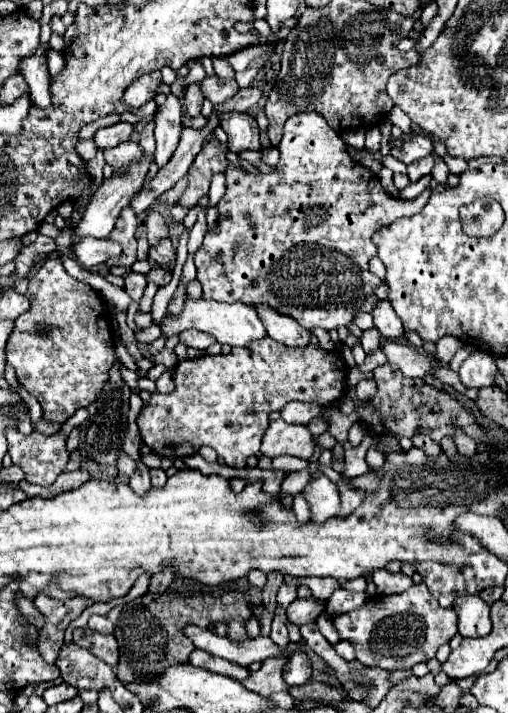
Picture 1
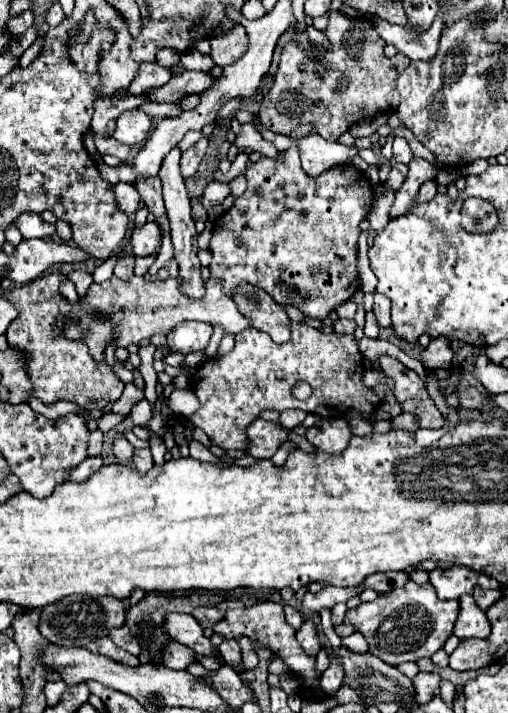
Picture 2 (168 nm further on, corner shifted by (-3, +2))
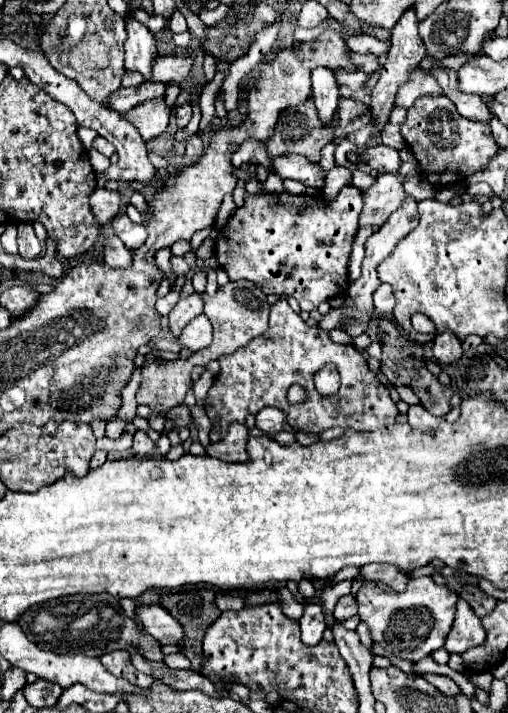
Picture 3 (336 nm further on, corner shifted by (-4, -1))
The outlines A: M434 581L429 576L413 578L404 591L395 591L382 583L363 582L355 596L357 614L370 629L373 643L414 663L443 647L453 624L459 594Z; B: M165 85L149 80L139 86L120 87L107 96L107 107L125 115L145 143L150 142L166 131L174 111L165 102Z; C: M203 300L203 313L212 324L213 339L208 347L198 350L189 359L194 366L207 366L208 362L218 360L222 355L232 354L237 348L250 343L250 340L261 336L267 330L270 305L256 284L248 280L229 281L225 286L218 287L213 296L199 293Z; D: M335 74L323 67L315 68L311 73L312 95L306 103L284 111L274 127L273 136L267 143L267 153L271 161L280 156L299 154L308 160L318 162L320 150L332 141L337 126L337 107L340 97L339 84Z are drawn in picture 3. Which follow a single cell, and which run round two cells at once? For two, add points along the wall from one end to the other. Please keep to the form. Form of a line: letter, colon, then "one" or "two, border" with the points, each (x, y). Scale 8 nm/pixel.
A: one
B: two, border (164, 97), (159, 96), (142, 101), (125, 115)
C: one
D: two, border (311, 97), (319, 122), (323, 126), (332, 121), (335, 115)

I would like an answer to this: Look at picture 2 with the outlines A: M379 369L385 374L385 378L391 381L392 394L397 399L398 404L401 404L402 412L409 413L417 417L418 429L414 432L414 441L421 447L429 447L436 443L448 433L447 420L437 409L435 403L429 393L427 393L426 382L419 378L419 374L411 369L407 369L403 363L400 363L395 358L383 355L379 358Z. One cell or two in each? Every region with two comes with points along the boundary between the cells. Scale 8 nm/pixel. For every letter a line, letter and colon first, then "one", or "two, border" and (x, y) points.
A: two, border (446, 425), (439, 428), (418, 428)

